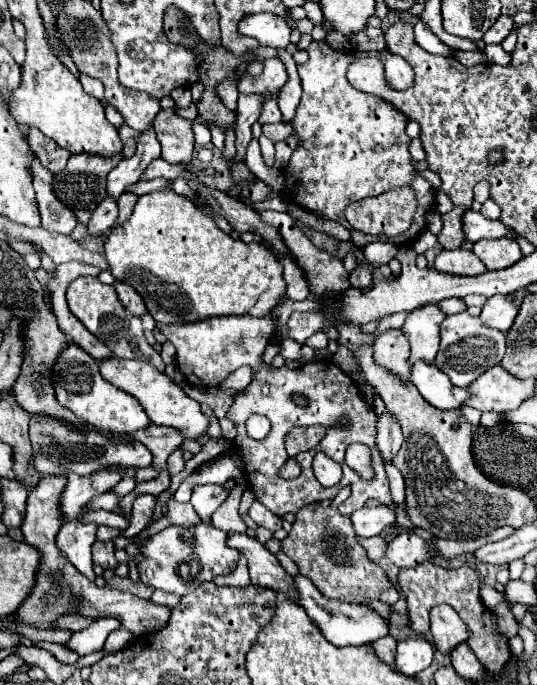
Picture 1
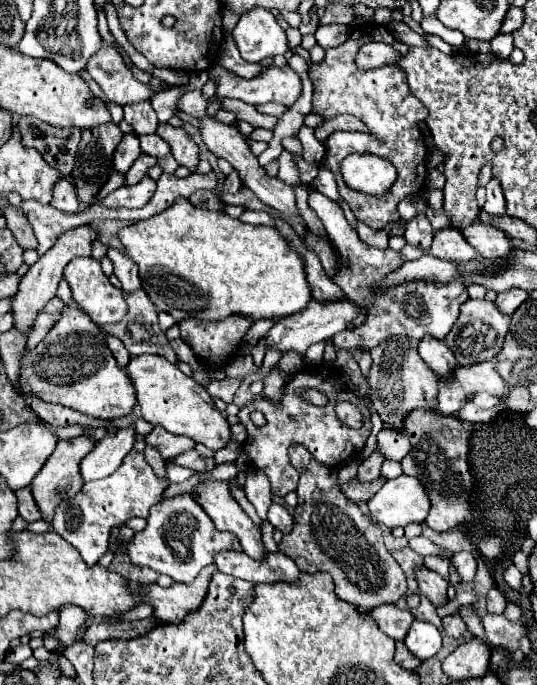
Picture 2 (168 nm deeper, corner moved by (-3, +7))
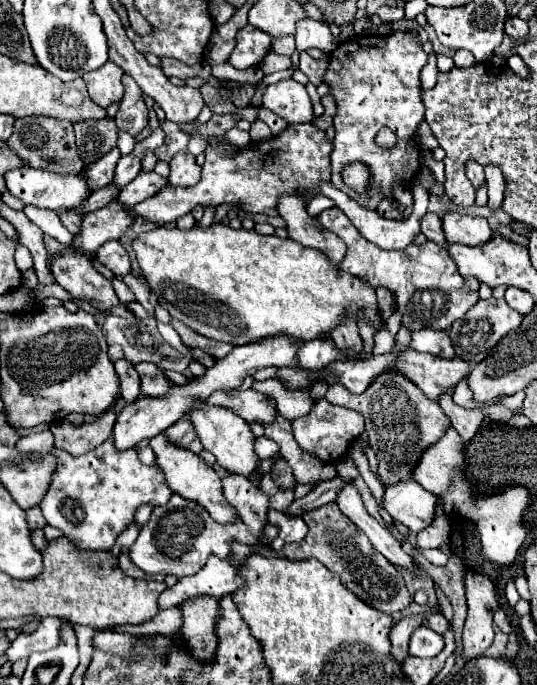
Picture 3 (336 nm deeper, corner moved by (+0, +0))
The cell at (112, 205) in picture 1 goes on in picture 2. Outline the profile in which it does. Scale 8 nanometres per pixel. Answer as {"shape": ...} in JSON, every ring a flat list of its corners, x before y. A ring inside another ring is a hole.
{"shape":[[143,177,137,185,127,185,127,187,115,189,101,201,101,205,111,207,111,209,119,209,119,207,137,209,137,207,143,207,145,203,149,203,149,199,155,193,155,187,157,187,157,183,153,179]]}

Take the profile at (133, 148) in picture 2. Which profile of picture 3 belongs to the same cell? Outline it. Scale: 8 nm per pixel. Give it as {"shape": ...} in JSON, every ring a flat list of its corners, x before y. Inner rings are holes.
{"shape":[[114,148,108,154,104,154,98,162,94,162,94,164,90,164,86,168,84,178,86,178,86,184,88,184,90,190,104,188,106,184,112,182,112,176,114,176,114,168,116,168,118,158,120,158,120,150]]}

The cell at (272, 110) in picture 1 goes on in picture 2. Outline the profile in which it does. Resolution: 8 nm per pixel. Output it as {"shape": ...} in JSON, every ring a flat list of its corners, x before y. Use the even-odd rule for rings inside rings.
{"shape":[[269,102,263,105,257,105,255,109,257,109,259,113,265,113,265,115,273,115,273,117,280,118,281,115,285,113,287,107,283,107,282,104,276,102]]}

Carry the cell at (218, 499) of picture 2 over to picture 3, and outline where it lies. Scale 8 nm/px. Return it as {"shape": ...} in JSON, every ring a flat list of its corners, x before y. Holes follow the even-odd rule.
{"shape":[[158,434,156,438,152,438,149,445,154,450,154,456,156,456,156,462,160,464,160,470,166,476,166,484,176,494,180,494,182,498,200,502,200,506,204,506,206,510,210,510,212,518,216,518,216,522,220,522,220,524,228,524,228,522,232,522,232,518,236,518,236,510,230,506,230,502,222,494,220,476,198,454,192,454,190,450,184,450,182,446,170,444,164,434]]}

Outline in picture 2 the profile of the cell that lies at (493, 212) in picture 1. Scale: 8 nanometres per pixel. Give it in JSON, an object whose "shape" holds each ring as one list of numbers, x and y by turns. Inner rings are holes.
{"shape":[[491,179,487,183,487,201,483,205,485,211,493,211,497,215,503,215,505,213,505,197,503,197,503,191,501,191,501,185,497,179]]}

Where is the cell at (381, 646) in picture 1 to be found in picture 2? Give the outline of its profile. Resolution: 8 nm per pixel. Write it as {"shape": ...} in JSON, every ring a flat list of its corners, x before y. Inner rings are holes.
{"shape":[[397,641,397,643,395,643,395,663,399,663,399,665,405,667,405,669,415,669,421,661,415,659,415,657,407,651,407,647,405,647,403,641]]}

